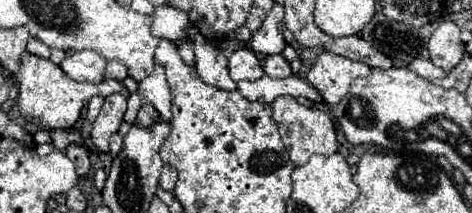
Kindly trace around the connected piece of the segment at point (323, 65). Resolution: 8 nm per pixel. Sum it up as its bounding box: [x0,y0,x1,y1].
[307,50,371,104]

